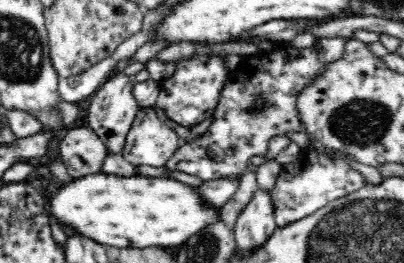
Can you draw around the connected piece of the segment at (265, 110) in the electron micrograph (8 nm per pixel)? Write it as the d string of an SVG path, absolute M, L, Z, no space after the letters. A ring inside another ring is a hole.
M338 37L318 39L315 44L322 52L315 50L315 44L296 49L290 43L282 43L270 52L242 55L240 64L228 72L212 124L193 141L181 143L165 168L198 176L203 181L242 176L249 170L252 156L266 155L270 138L304 131L295 100L308 83L319 77L326 63L341 59L346 42Z

